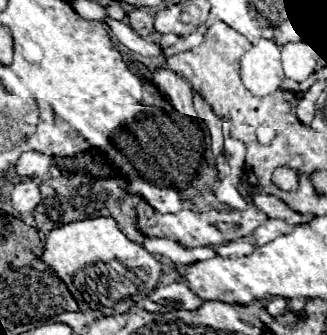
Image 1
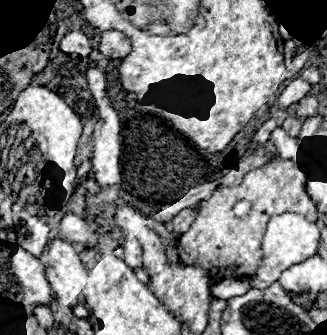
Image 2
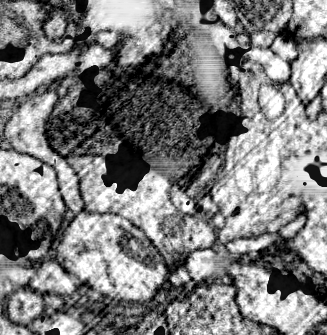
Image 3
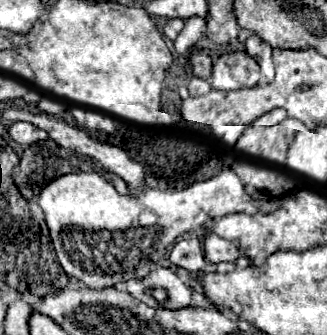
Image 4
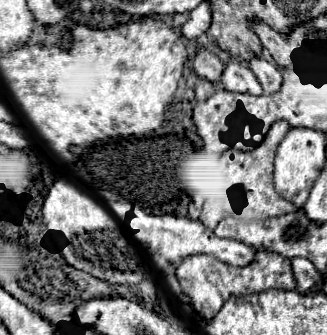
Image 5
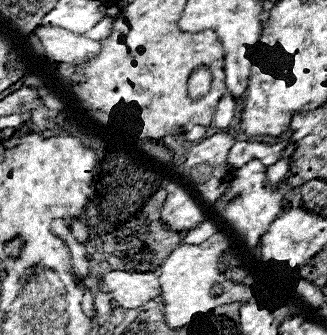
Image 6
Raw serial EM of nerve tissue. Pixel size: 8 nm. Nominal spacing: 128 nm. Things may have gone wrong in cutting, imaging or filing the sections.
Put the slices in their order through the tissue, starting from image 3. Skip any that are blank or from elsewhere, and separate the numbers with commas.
3, 6, 1, 2, 4, 5

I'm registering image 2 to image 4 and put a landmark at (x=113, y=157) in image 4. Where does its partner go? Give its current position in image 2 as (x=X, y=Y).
(x=103, y=123)

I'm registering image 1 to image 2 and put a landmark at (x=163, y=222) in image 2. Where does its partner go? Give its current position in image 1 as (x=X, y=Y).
(x=236, y=200)

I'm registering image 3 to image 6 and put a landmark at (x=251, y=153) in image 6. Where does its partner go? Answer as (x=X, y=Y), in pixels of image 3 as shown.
(x=197, y=273)

